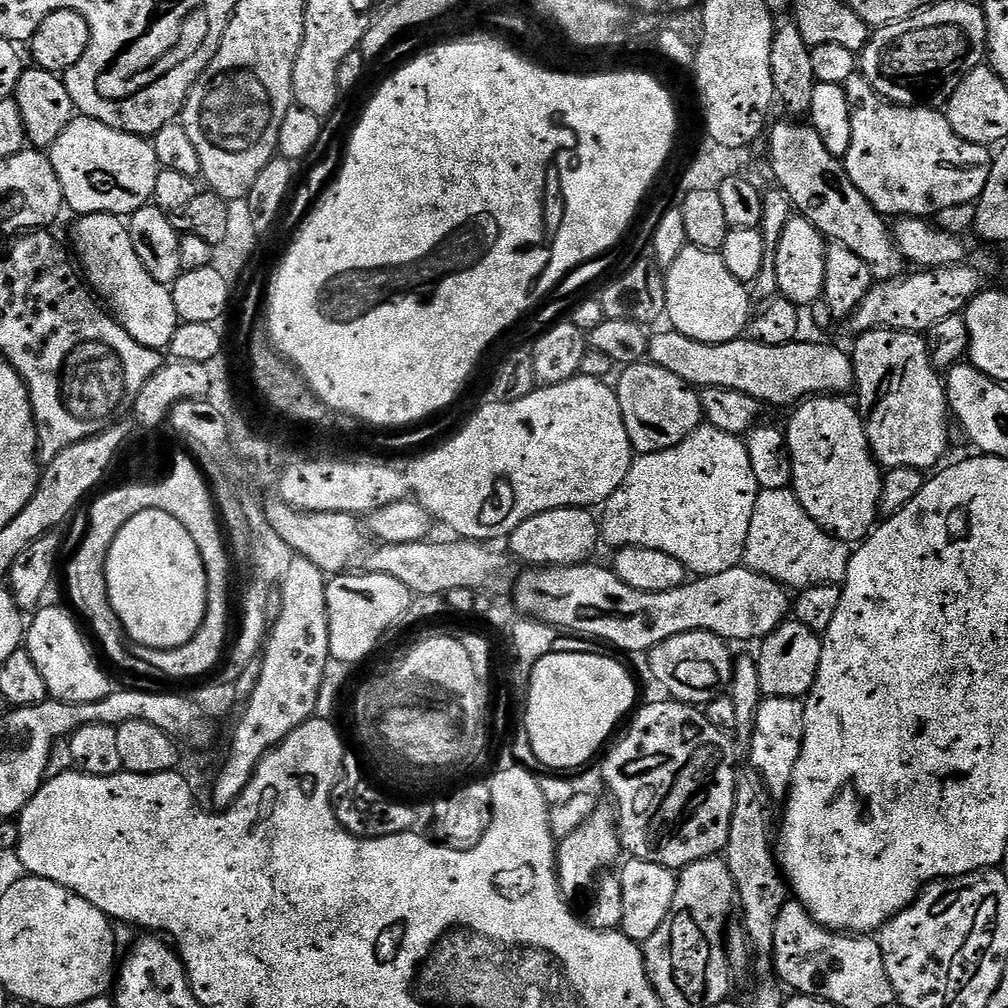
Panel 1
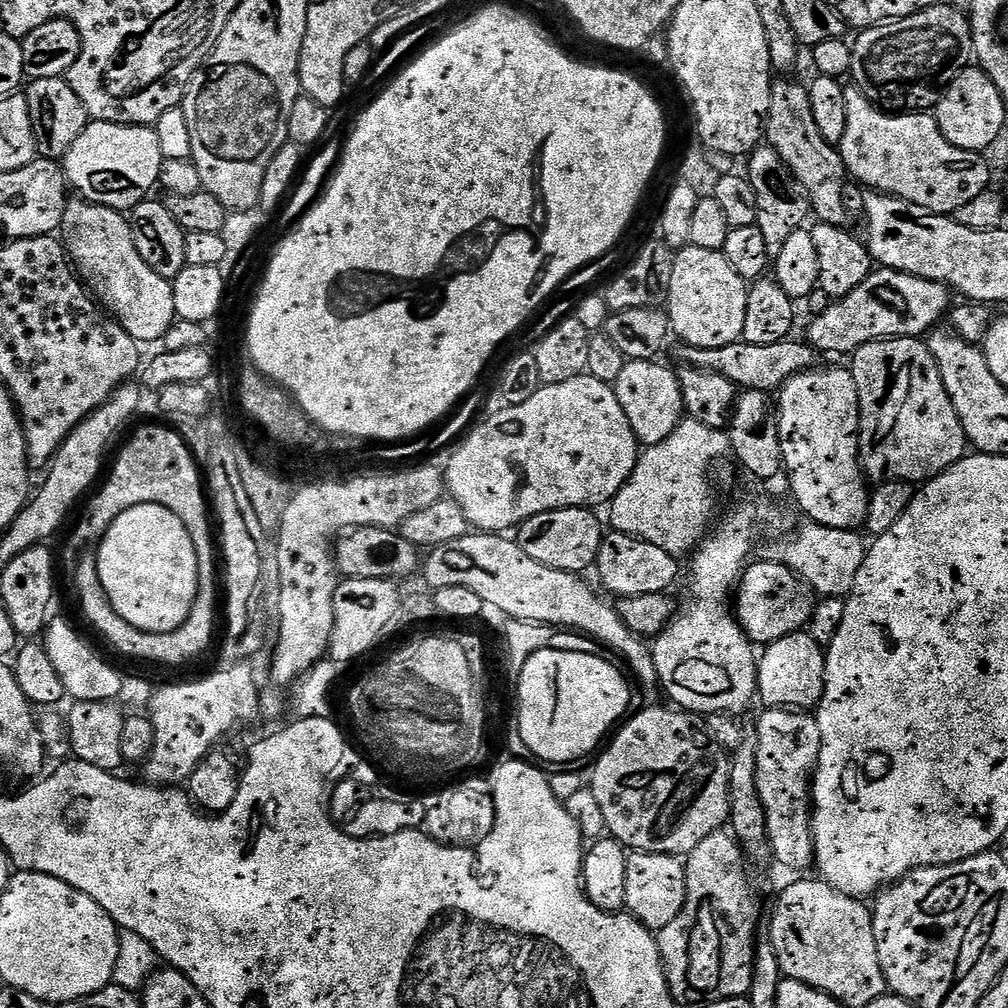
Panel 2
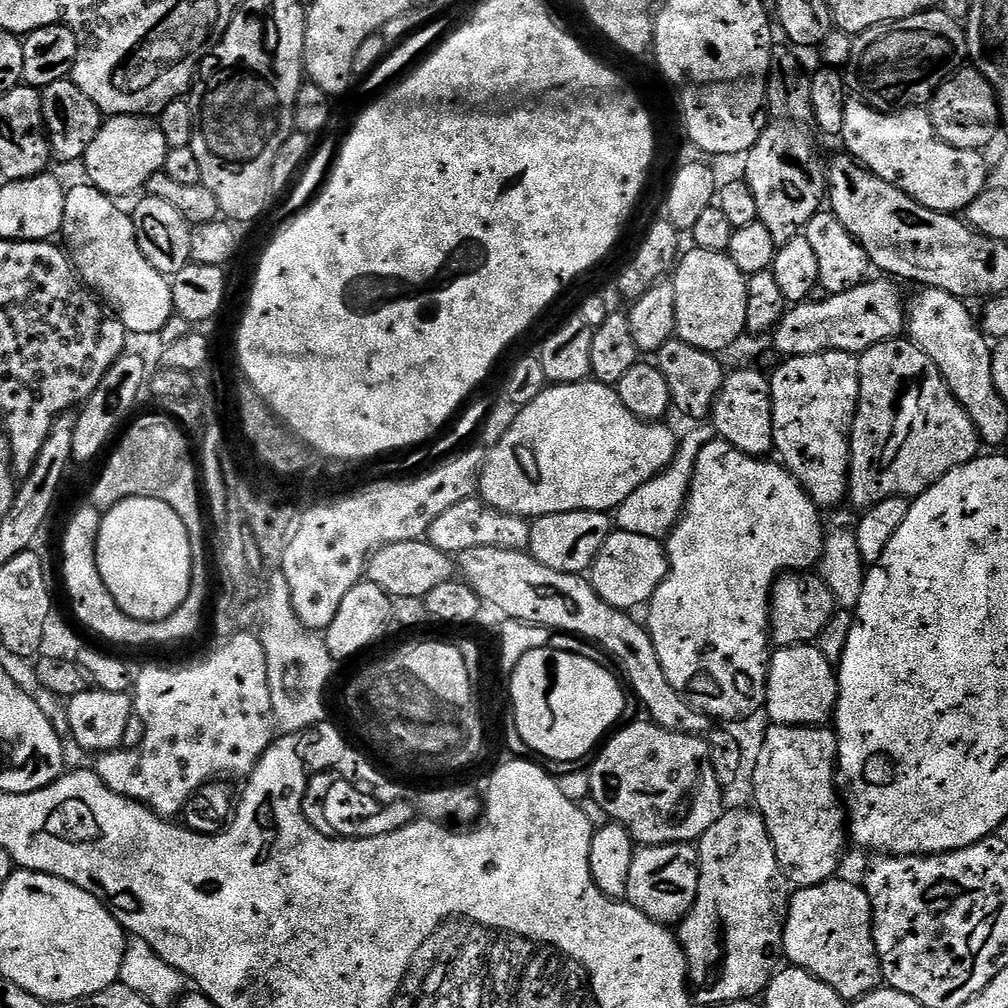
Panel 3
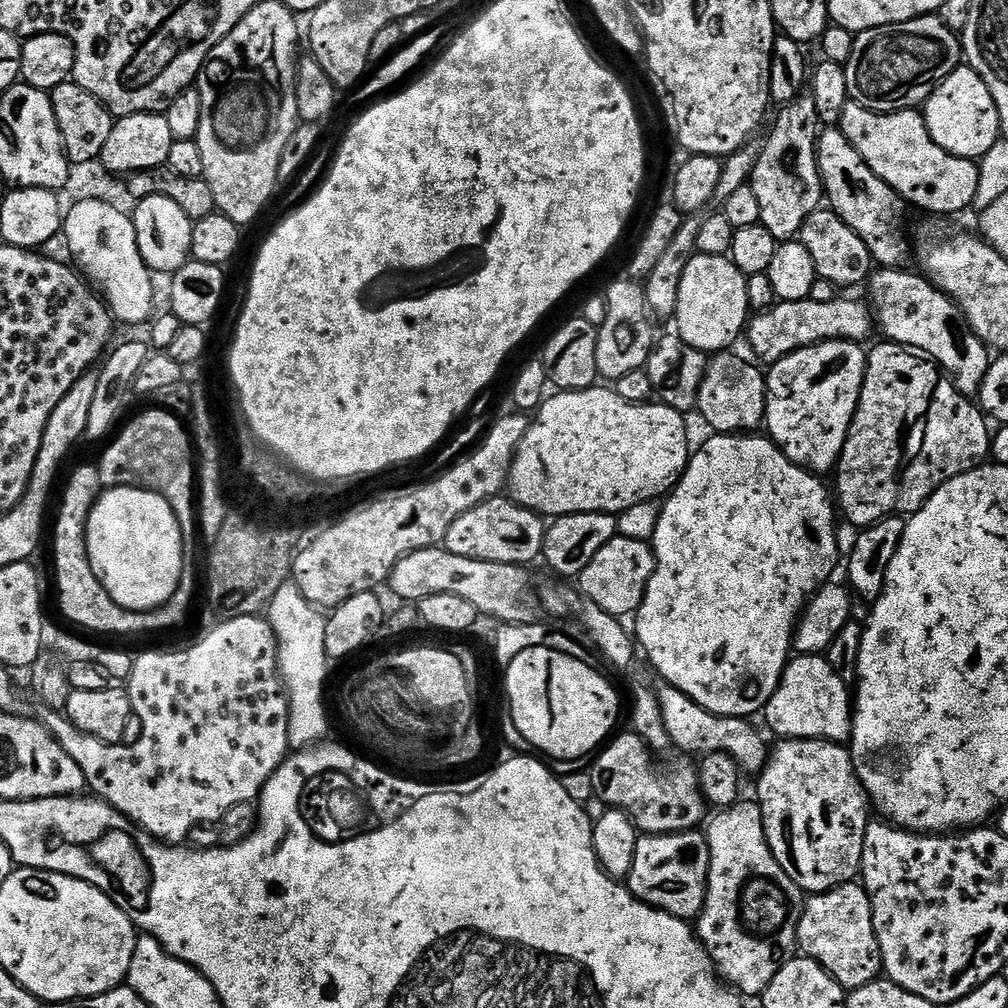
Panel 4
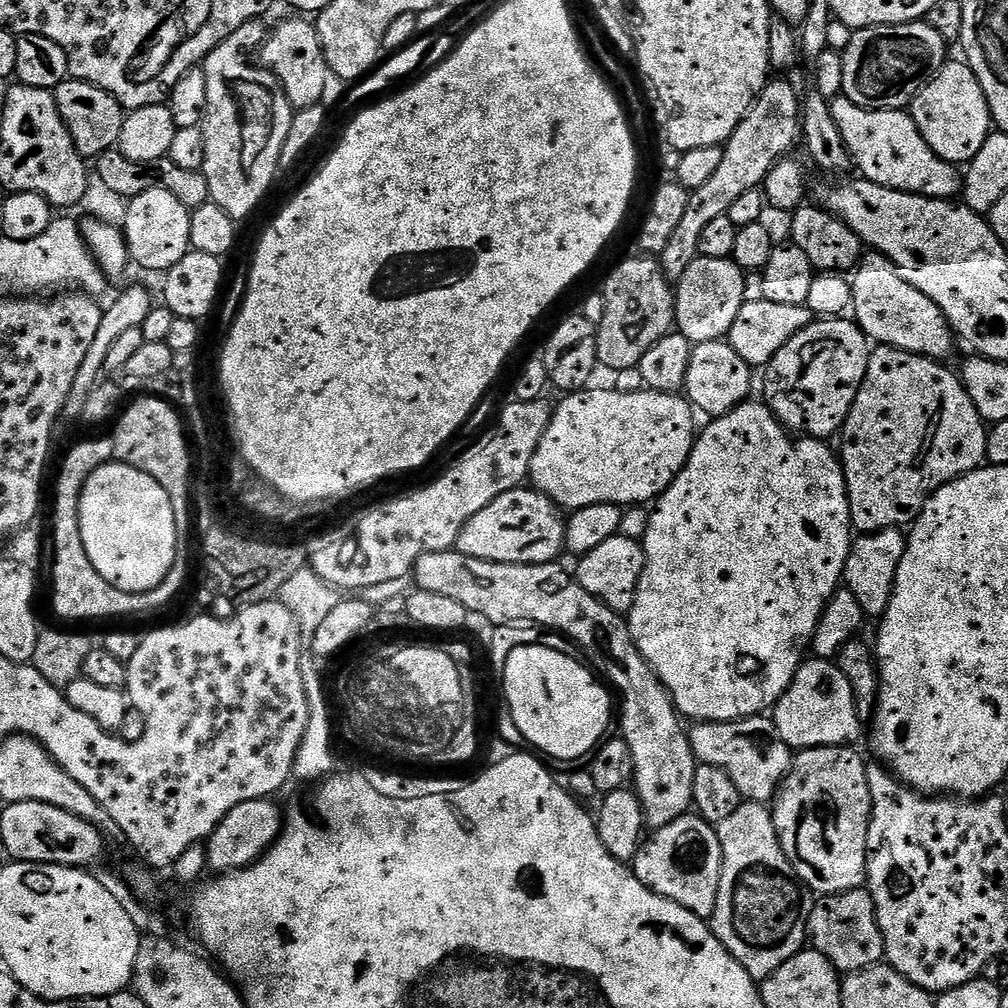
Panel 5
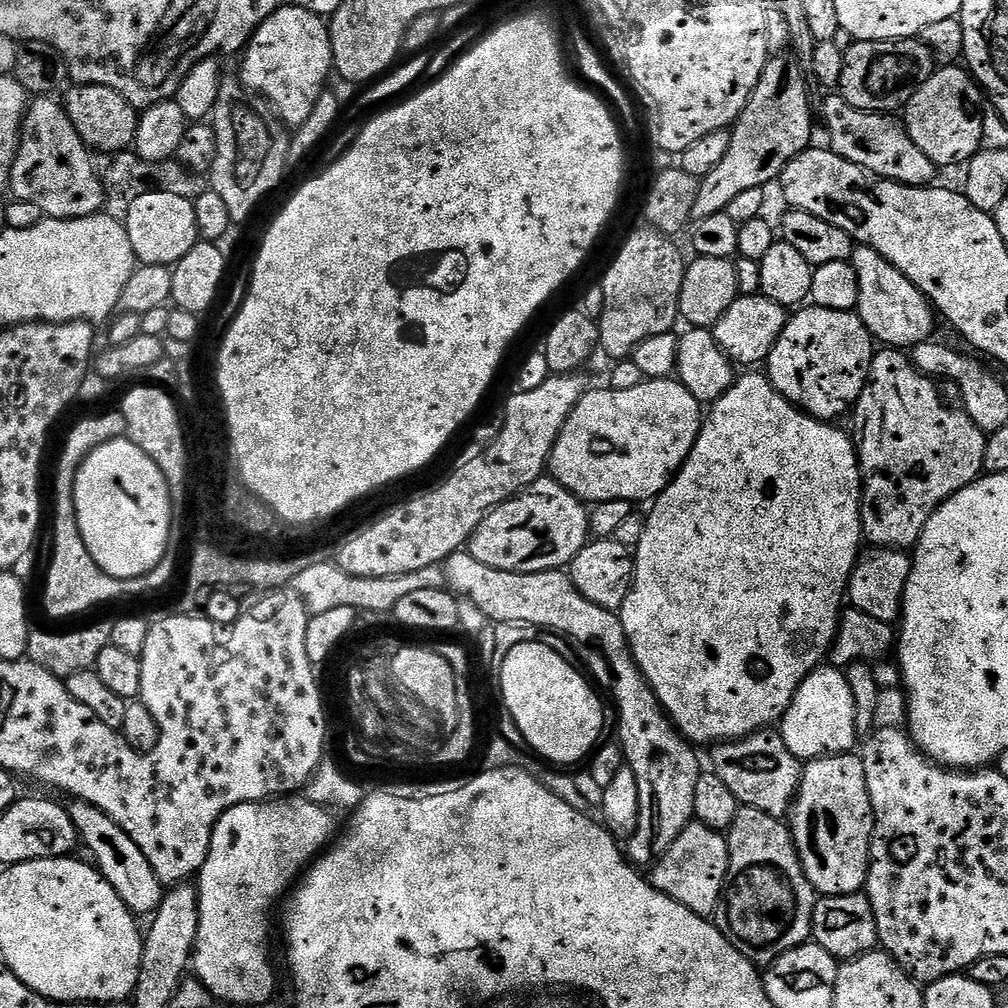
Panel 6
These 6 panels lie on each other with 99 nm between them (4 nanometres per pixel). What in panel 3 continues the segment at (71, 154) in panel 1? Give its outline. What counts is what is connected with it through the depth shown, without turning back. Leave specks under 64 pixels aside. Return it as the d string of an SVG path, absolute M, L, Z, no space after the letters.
M110 116L101 123L94 142L90 142L82 167L88 171L87 183L107 196L121 198L147 185L163 169L168 149L159 123L143 116Z

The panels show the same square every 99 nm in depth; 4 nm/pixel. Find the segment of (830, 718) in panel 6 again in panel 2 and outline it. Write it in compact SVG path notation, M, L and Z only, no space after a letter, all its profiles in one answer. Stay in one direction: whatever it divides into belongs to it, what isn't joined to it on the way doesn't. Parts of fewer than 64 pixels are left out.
M805 630L795 632L767 645L759 653L756 665L756 690L764 708L812 710L824 693L825 649Z

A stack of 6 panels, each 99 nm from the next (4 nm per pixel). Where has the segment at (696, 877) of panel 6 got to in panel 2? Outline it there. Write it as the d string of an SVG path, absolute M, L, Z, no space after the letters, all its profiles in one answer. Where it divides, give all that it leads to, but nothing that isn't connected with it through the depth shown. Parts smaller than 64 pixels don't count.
M632 852L626 862L625 909L640 923L645 924L654 934L670 926L686 902L685 861L679 856L654 854L653 852Z

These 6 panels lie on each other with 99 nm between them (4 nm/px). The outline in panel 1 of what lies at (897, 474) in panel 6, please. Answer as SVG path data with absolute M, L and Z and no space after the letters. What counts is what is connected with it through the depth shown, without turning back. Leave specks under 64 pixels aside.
M892 328L861 332L855 339L856 345L850 348L856 375L854 388L857 393L860 391L858 404L866 413L864 429L877 464L884 470L935 469L948 452L950 409L946 384L932 365L927 339L915 332L895 332Z

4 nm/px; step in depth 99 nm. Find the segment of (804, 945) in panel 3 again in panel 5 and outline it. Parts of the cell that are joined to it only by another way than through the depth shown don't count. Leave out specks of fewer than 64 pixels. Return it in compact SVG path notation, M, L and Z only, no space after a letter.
M855 888L840 892L837 896L824 896L816 905L811 905L806 925L810 944L821 952L841 974L861 972L884 960L884 939L878 926L876 907L871 892Z

